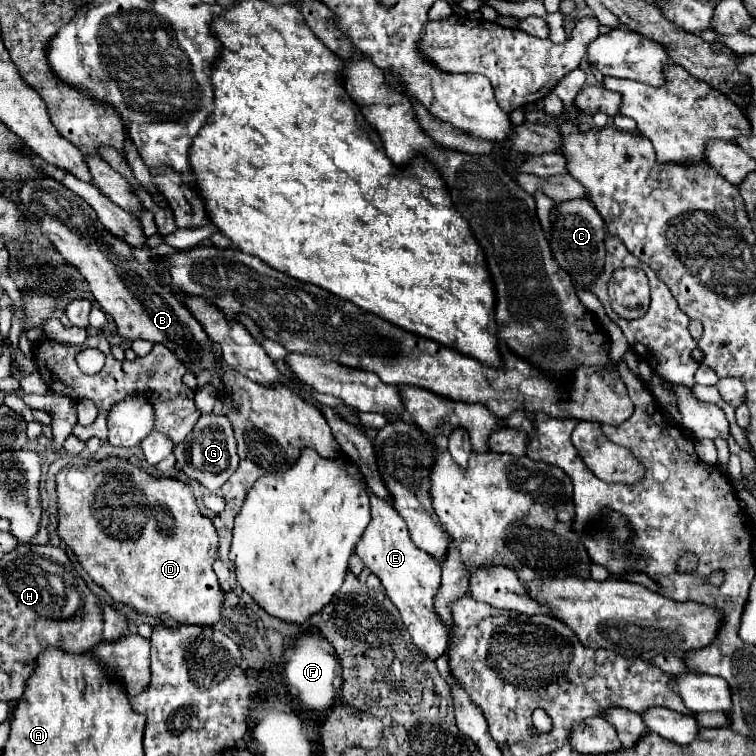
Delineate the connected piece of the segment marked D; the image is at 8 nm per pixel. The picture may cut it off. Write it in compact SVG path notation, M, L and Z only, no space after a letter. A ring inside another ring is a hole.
M121 457L101 459L101 463L97 463L97 471L95 471L95 467L93 469L89 469L89 467L77 469L73 475L69 475L69 471L71 471L71 467L61 469L57 473L57 479L55 479L57 509L59 509L59 513L57 513L57 517L59 517L57 533L63 539L63 543L73 549L73 553L77 555L77 561L89 573L89 577L97 585L101 585L113 597L113 601L131 605L139 613L157 617L161 621L177 621L177 623L191 623L191 625L215 625L221 617L221 603L223 603L223 591L221 591L217 575L213 573L213 567L211 567L213 561L215 561L215 551L217 551L217 531L213 527L213 521L199 513L193 489L187 483L183 483L181 479L175 479L175 477L155 477L155 475L147 473L145 469L141 469L139 465L133 465L129 459L121 459Z

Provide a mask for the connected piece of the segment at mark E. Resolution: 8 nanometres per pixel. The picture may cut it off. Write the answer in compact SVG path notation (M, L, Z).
M371 493L369 497L373 515L371 523L363 533L363 539L357 543L355 553L365 563L365 567L369 567L371 573L375 573L381 579L389 599L399 609L413 643L431 661L435 661L445 653L445 635L447 635L447 627L443 627L443 621L439 619L439 615L435 615L435 595L439 591L441 565L435 559L431 559L431 555L427 555L425 551L419 551L415 543L411 543L411 533L407 531L407 525L387 501Z

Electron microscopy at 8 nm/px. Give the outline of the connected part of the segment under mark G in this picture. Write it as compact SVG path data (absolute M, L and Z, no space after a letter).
M213 413L201 415L191 435L187 435L183 443L175 445L175 457L177 457L177 463L181 465L181 471L187 477L197 479L209 491L217 491L235 473L235 467L239 463L233 427L229 419L225 415L213 415Z

